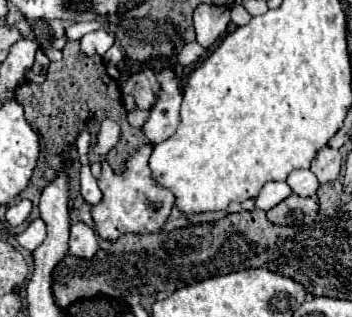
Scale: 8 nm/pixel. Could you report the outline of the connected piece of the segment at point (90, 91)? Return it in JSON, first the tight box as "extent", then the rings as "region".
{"extent":[16,41,148,219],"region":[[[68,41],[66,47],[62,49],[64,57],[60,61],[52,61],[50,67],[48,67],[48,73],[46,73],[46,79],[44,83],[24,83],[16,89],[16,99],[24,105],[24,111],[26,111],[26,121],[30,123],[30,127],[40,135],[42,139],[42,155],[44,155],[44,161],[46,161],[46,169],[44,169],[44,181],[32,181],[22,193],[20,197],[22,199],[30,199],[34,203],[34,211],[30,215],[30,219],[38,217],[38,209],[36,209],[36,203],[38,203],[38,197],[40,197],[40,191],[50,183],[54,181],[64,163],[66,163],[66,175],[68,175],[68,191],[70,191],[70,207],[76,209],[82,205],[82,197],[78,193],[78,173],[80,173],[80,157],[78,157],[78,149],[76,149],[76,139],[78,139],[78,133],[84,129],[88,131],[90,135],[96,135],[100,123],[104,119],[116,119],[116,123],[120,125],[120,141],[118,145],[104,157],[98,157],[96,153],[88,153],[88,159],[90,163],[98,161],[98,163],[110,163],[110,165],[122,165],[128,155],[132,151],[136,151],[140,145],[148,143],[146,135],[142,135],[140,129],[132,127],[130,131],[130,123],[126,121],[126,109],[122,105],[122,97],[120,95],[114,95],[114,101],[110,97],[110,91],[108,91],[108,85],[102,81],[98,69],[96,69],[96,63],[92,57],[86,57],[86,55],[80,55],[80,47],[78,47],[78,41]]]}

